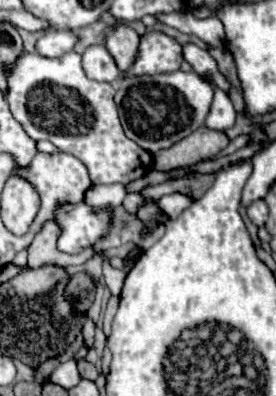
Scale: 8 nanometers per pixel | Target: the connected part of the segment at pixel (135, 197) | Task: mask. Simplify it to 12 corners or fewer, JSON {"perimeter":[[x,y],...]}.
{"perimeter":[[129,192],[123,200],[125,212],[135,216],[145,204],[141,192]]}

